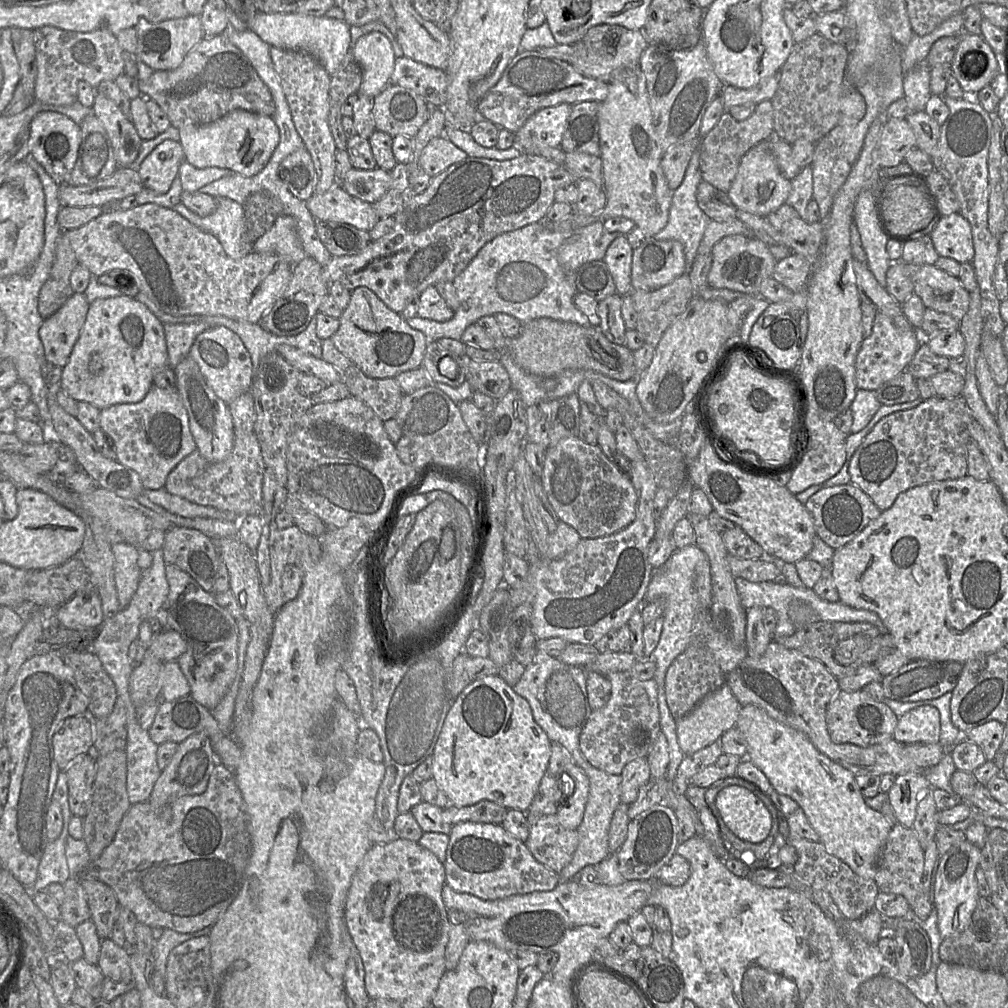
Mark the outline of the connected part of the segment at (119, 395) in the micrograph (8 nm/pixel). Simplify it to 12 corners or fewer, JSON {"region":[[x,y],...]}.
{"region":[[124,295],[89,304],[60,388],[138,403],[166,366],[163,324]]}

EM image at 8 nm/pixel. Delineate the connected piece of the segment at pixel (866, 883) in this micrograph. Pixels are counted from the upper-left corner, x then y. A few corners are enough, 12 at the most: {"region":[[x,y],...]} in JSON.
{"region":[[789,833],[795,875],[826,891],[845,921],[873,909],[874,879],[854,873],[820,842]]}

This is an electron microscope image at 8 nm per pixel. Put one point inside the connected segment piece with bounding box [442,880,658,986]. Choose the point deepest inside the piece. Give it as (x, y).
(569, 920)

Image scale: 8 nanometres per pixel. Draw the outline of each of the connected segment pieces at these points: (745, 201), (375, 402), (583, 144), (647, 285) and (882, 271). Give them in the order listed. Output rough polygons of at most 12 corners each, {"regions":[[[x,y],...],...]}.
{"regions":[[[762,141],[741,159],[726,193],[766,217],[786,203],[791,180]],[[355,366],[341,373],[350,396],[382,420],[404,395],[393,378],[370,378]],[[600,102],[572,105],[560,148],[600,157]],[[677,240],[633,249],[632,289],[653,291],[686,272]],[[871,188],[856,199],[853,223],[866,264],[886,288],[892,263]]]}

